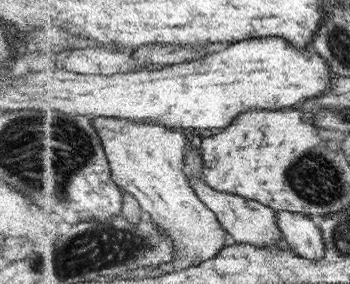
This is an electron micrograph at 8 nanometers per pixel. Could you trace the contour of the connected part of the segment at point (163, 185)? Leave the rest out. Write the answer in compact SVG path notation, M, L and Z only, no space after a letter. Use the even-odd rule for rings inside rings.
M97 117L93 122L107 144L107 154L112 166L112 176L119 187L133 194L139 200L144 212L153 216L160 229L171 235L176 242L178 258L175 263L180 266L195 266L214 259L227 246L227 230L222 225L218 213L199 196L186 172L186 156L191 142L180 129L172 129L161 123L137 122L125 118Z

